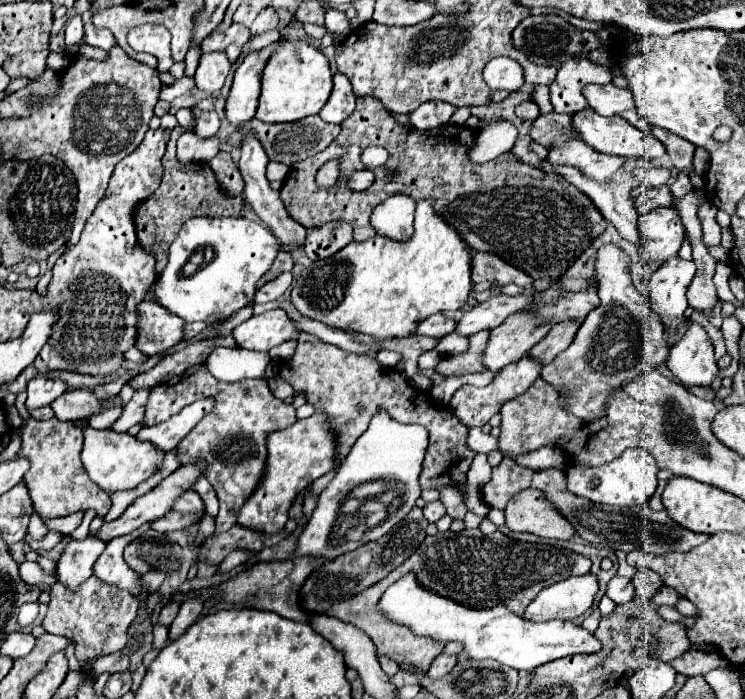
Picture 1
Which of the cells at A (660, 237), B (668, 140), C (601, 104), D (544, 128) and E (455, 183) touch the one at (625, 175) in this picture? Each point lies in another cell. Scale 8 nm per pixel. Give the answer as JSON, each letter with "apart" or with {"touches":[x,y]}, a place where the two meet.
{"A":{"touches":[639,230]},"B":"apart","C":"apart","D":{"touches":[584,174]},"E":{"touches":[577,188]}}

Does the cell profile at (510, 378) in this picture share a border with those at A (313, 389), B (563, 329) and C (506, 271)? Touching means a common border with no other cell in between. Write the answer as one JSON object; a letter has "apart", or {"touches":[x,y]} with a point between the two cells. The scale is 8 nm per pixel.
{"A":{"touches":[457,417]},"B":{"touches":[536,359]},"C":"apart"}

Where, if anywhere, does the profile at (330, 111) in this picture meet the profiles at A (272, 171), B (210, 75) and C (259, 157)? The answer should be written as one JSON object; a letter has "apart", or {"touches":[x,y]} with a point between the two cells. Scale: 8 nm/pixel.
{"A":"apart","B":"apart","C":"apart"}

